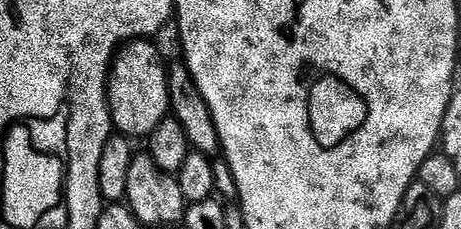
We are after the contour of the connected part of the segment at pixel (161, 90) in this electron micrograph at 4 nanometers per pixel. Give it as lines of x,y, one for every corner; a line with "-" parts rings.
148,39
130,40
113,58
107,85
107,103
114,129
126,138
148,138
170,115
167,60

